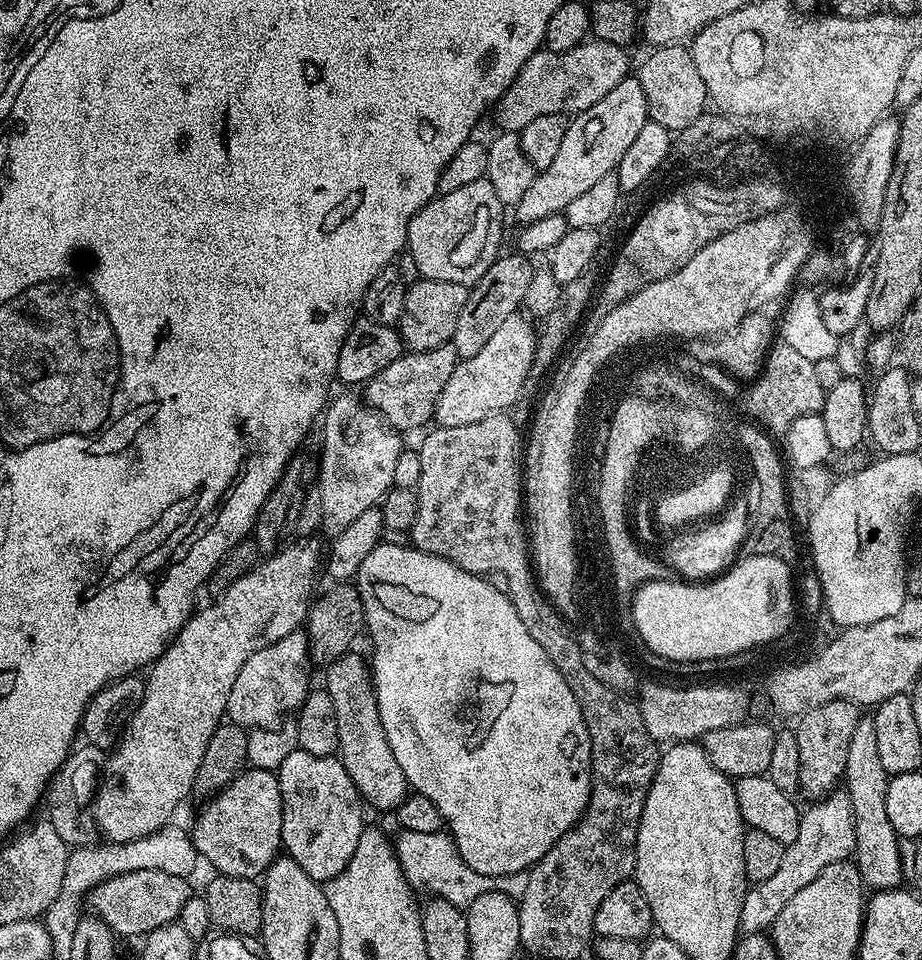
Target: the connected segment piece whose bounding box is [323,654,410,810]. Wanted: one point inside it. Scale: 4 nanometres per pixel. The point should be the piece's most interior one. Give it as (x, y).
(364, 751)

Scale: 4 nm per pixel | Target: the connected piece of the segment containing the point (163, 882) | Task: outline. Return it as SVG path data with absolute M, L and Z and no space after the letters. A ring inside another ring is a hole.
M134 870L112 876L94 886L86 897L86 904L92 908L91 915L96 916L117 937L143 937L149 932L158 930L158 926L175 924L182 914L182 906L193 896L194 888L188 885L189 881L183 876L166 874L162 870Z

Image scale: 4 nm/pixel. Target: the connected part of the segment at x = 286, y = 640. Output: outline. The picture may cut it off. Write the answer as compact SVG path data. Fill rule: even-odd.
M300 630L286 634L284 638L278 638L278 642L250 654L250 658L246 658L246 666L238 670L234 686L230 686L227 719L231 723L241 724L245 730L270 728L283 721L287 712L295 713L308 697L308 668L308 638Z

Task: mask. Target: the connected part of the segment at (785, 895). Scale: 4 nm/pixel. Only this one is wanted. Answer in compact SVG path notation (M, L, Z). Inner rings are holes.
M837 790L831 792L815 802L809 803L803 809L798 826L798 838L785 847L782 854L782 863L774 878L766 878L766 882L751 885L742 902L740 914L740 932L767 933L773 922L782 914L786 907L798 894L798 890L818 878L826 866L839 860L849 859L856 851L856 831L854 830L854 810L850 806L847 791Z

